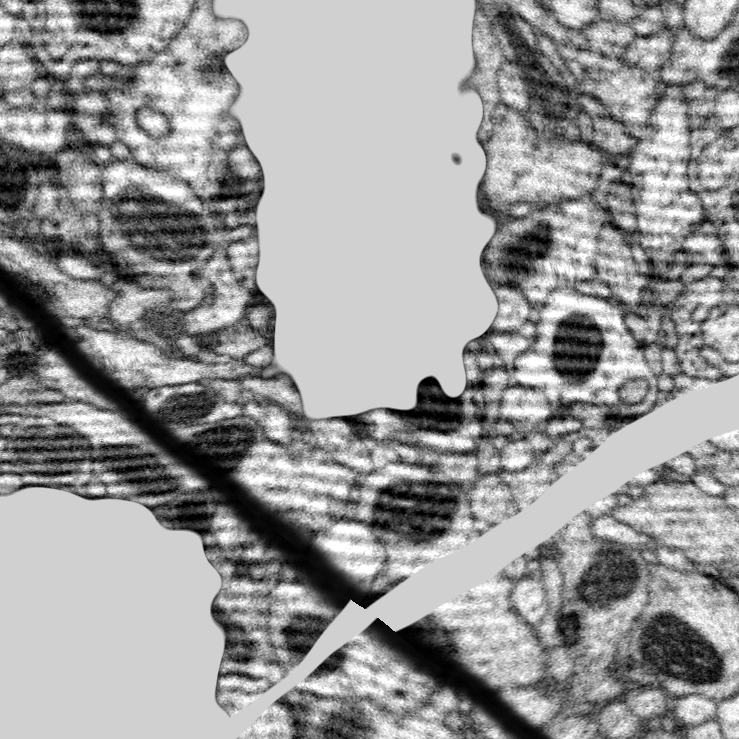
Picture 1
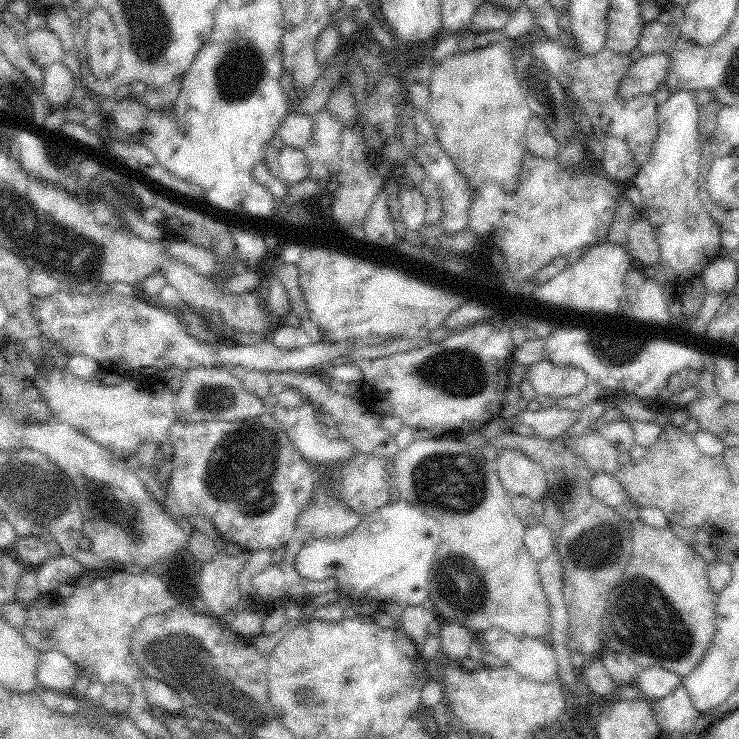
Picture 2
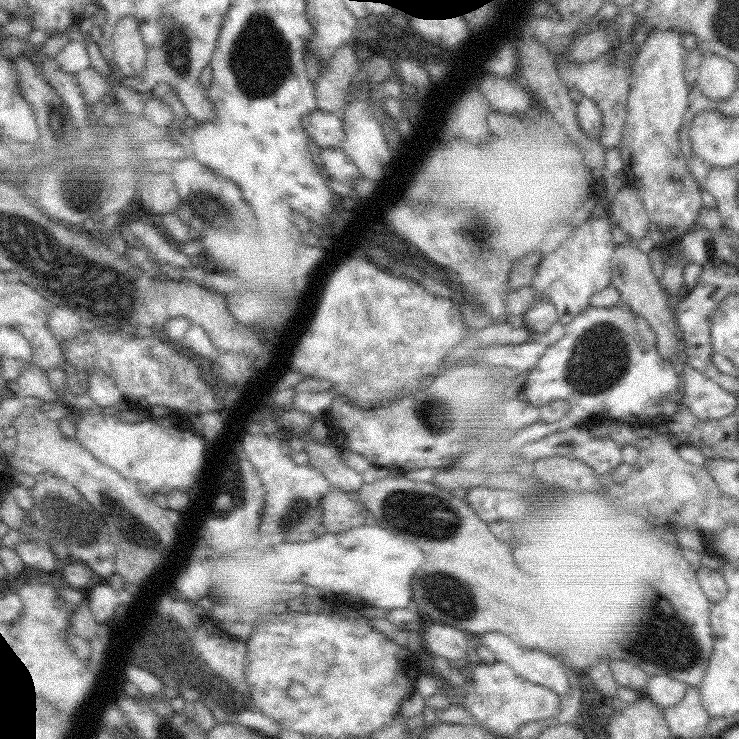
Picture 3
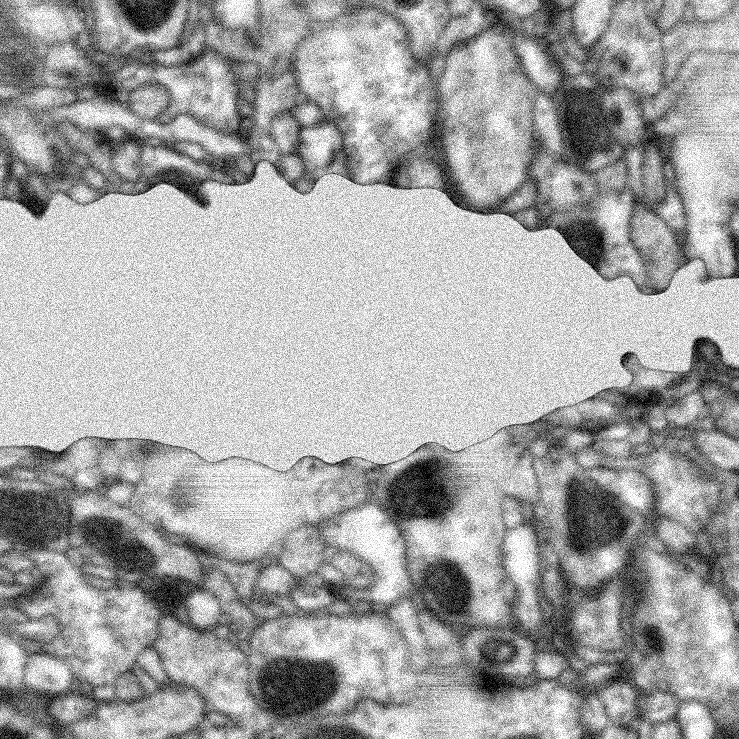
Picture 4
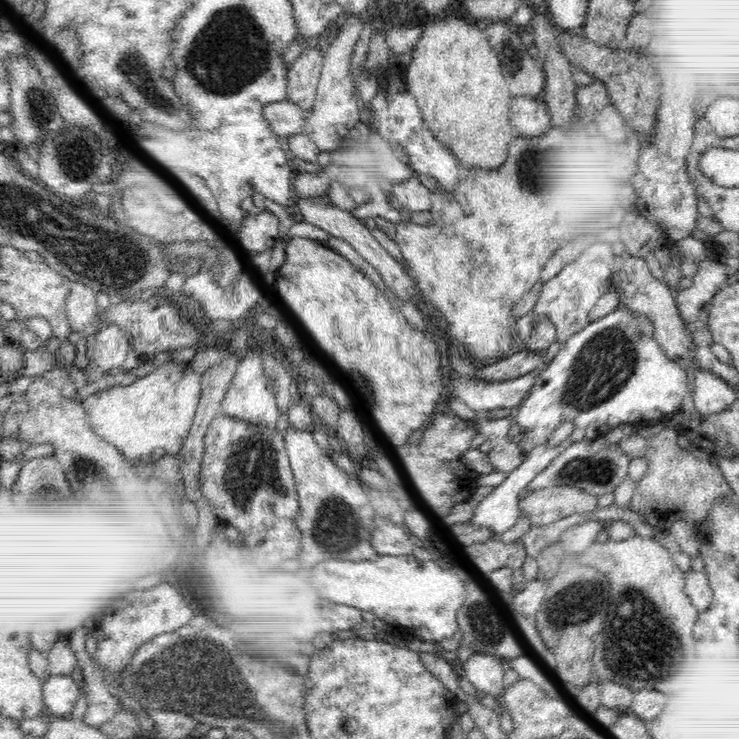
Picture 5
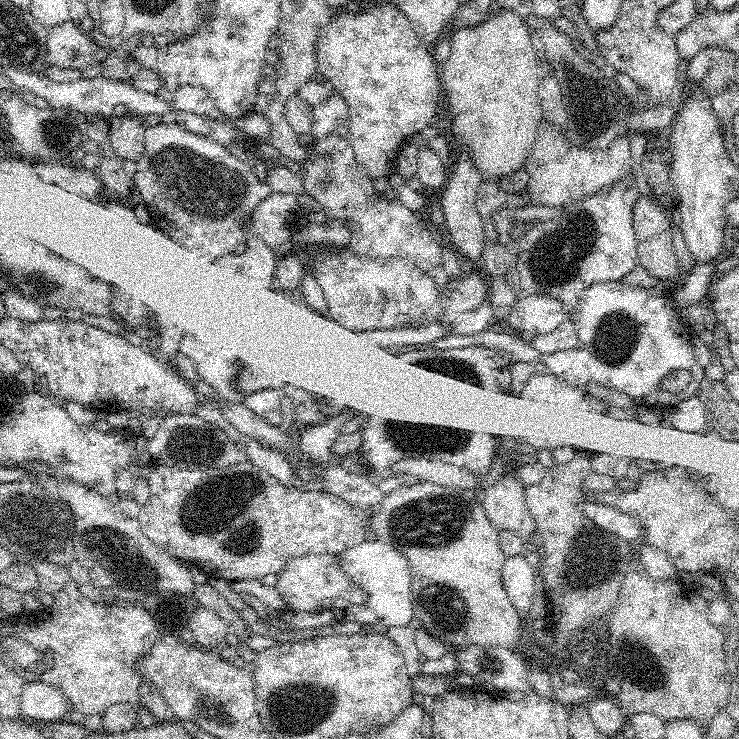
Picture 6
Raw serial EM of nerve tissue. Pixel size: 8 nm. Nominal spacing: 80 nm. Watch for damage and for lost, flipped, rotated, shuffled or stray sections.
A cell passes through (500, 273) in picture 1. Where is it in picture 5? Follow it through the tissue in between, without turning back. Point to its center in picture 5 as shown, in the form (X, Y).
(573, 293)

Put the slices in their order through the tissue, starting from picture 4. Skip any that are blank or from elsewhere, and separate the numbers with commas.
4, 6, 1, 2, 3, 5

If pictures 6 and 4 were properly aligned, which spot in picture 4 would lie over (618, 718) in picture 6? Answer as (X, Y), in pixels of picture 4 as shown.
(631, 695)

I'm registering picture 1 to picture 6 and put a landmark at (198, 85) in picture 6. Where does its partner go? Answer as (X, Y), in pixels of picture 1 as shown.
(158, 107)

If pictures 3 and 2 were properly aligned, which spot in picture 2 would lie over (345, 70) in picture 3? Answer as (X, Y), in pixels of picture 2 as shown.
(323, 70)

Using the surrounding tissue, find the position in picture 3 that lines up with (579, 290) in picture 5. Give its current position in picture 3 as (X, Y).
(581, 276)

